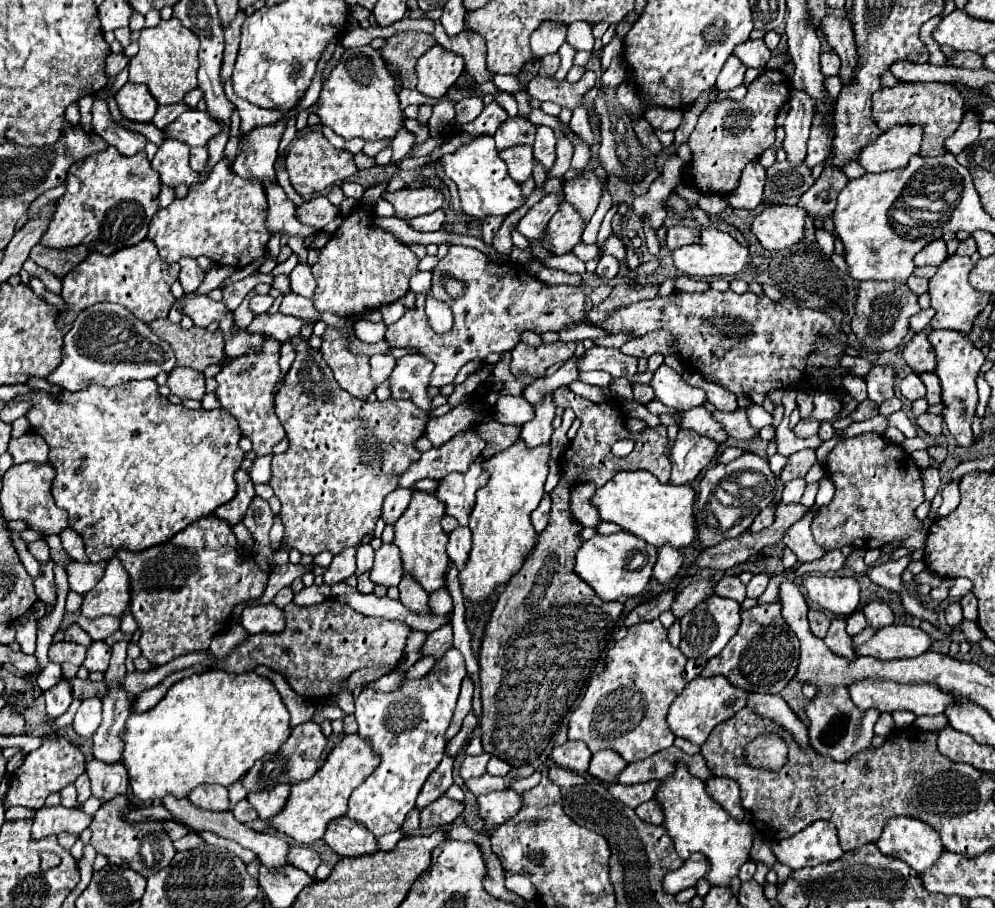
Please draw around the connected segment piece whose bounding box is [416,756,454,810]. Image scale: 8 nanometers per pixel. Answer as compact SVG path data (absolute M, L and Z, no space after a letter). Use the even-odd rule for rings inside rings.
M444 756L442 764L438 764L438 768L430 774L430 780L426 780L426 784L422 786L422 792L418 794L418 800L416 800L416 806L420 810L426 808L436 798L440 798L452 786L452 764L454 764L452 758Z

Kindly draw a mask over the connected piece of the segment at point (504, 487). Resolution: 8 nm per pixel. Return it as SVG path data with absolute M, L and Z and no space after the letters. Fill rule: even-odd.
M518 438L508 450L482 460L482 468L490 474L490 480L482 490L476 492L476 506L468 524L472 530L472 550L466 568L458 576L462 582L462 592L468 600L480 602L490 598L496 590L496 584L508 583L520 570L526 552L536 544L536 532L530 524L530 514L538 508L544 496L548 460L550 444L530 450L522 438ZM490 534L502 536L486 538Z

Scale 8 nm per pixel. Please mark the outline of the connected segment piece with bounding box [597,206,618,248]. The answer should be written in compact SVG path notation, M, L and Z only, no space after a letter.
M613 206L605 215L597 237L597 245L601 248L604 241L606 241L612 235L611 220L617 213L618 206Z

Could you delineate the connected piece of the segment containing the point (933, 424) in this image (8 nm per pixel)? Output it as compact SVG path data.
M922 414L922 416L918 416L918 426L930 436L942 434L942 418L936 416L936 414Z

